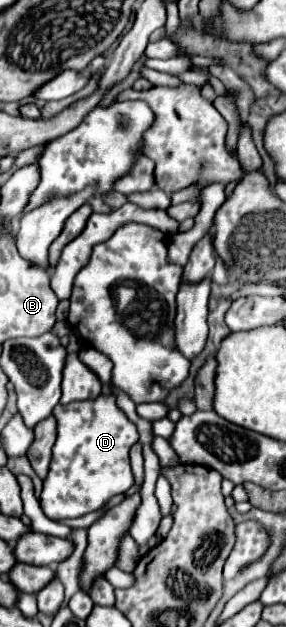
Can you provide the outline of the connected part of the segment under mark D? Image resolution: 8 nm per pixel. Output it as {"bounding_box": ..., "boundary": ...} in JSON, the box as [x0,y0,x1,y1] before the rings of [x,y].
{"bounding_box":[41,395,139,521],"boundary":[[[103,395],[97,401],[57,405],[53,417],[57,419],[57,439],[41,493],[41,507],[49,519],[63,521],[97,511],[113,495],[125,493],[133,485],[129,449],[139,441],[139,433],[117,407],[113,395]]]}

